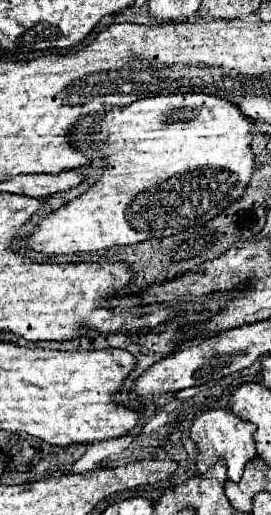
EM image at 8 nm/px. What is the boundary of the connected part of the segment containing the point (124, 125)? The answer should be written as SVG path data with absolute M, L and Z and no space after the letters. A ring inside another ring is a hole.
M167 94L167 96L151 96L151 98L141 98L141 100L135 100L133 104L129 106L123 106L123 108L111 108L107 110L99 120L95 120L95 124L89 128L89 138L101 152L101 158L105 162L105 168L103 168L103 174L101 178L91 184L83 194L79 194L77 198L69 200L65 206L61 206L59 210L55 210L53 214L47 214L35 228L33 234L27 234L27 244L23 244L25 248L29 250L35 250L35 252L43 252L43 254L73 254L73 252L99 252L99 250L111 250L111 248L137 248L137 244L143 244L145 240L153 240L153 236L175 236L177 232L185 232L187 228L197 228L197 224L205 224L205 220L211 220L215 210L221 210L225 208L227 204L231 204L233 200L237 200L237 196L247 188L249 180L251 180L251 174L253 174L253 152L249 148L251 144L251 126L253 126L253 120L249 120L247 116L243 116L243 112L239 112L237 106L233 106L231 102L219 98L219 96L209 96L209 94ZM177 164L177 170L167 170L169 166ZM191 188L197 188L201 190L201 194L207 194L209 198L203 198L203 196L191 196Z

